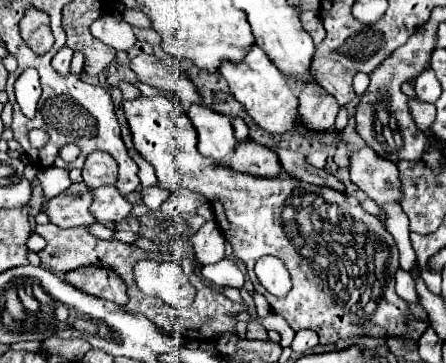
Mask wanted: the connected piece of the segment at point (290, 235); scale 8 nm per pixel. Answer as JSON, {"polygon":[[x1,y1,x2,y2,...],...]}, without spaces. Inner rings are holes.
{"polygon":[[140,95,132,101,124,101,122,109,132,133,134,147,148,163,154,165,158,185,170,191,190,189,210,201,214,209,214,219,222,229,226,241,232,245,234,255,246,265,254,289,266,297,272,311,282,315,294,331,312,329,320,335,320,343,334,343,350,335,398,335,418,339,426,331,426,325,414,321,414,317,410,317,408,325,404,323,410,311,408,303,394,291,394,273,400,267,396,243,392,235,386,233,382,223,376,217,370,217,362,209,362,205,350,203,344,193,338,193,334,189,316,187,310,183,294,181,290,177,254,177,232,171,202,157,196,149,196,129,192,121,180,105,172,103,166,97],[236,183,250,183,250,187,244,193,236,193],[262,255,276,255,290,271,292,289,286,297,270,295,256,279,254,263]]}

